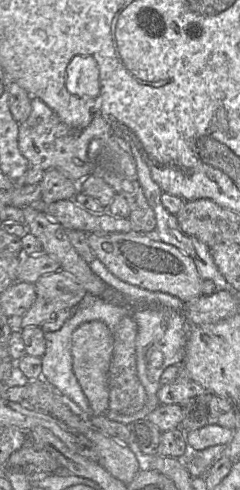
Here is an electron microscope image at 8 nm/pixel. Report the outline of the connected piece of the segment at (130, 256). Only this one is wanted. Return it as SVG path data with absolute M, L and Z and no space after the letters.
M135 231L107 234L87 233L94 255L120 280L140 288L168 293L183 302L202 294L201 277L193 259L177 247L165 243L154 234Z

